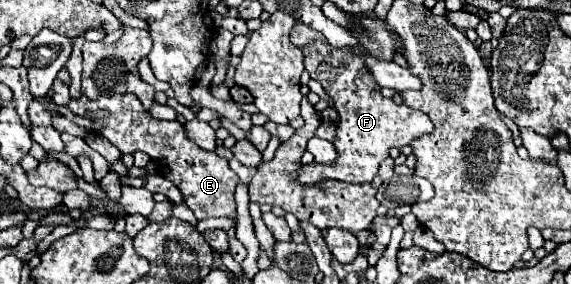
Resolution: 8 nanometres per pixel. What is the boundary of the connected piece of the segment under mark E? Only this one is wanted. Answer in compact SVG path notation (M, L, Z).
M125 93L125 95L103 95L101 99L97 101L89 101L85 95L81 99L71 99L69 103L69 109L77 115L85 115L87 111L95 111L95 109L109 109L111 115L107 119L101 119L103 123L103 129L99 131L101 135L105 135L121 153L133 153L133 151L145 151L153 161L157 161L159 165L159 173L165 177L165 171L167 177L179 187L179 191L183 193L185 197L185 205L195 213L197 219L207 219L207 217L235 217L235 199L233 199L233 191L235 191L235 185L237 185L237 175L233 175L227 159L219 157L215 151L203 151L199 149L193 141L187 139L185 135L185 129L179 121L157 121L151 117L151 113L147 113L143 107L141 107L141 101L133 95L133 93Z

